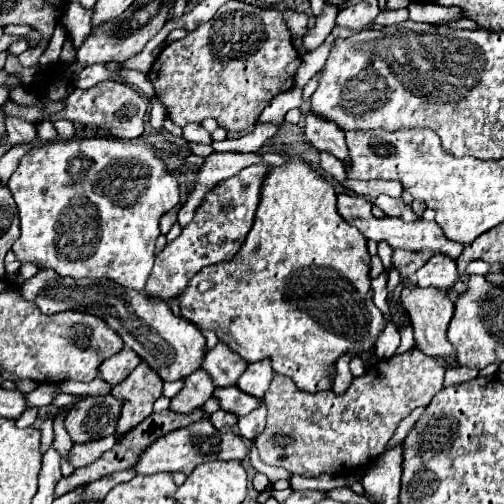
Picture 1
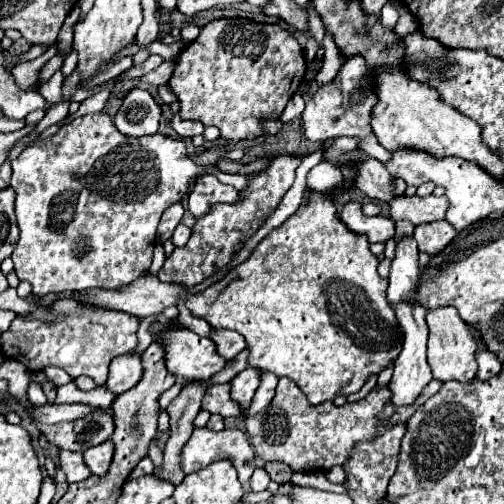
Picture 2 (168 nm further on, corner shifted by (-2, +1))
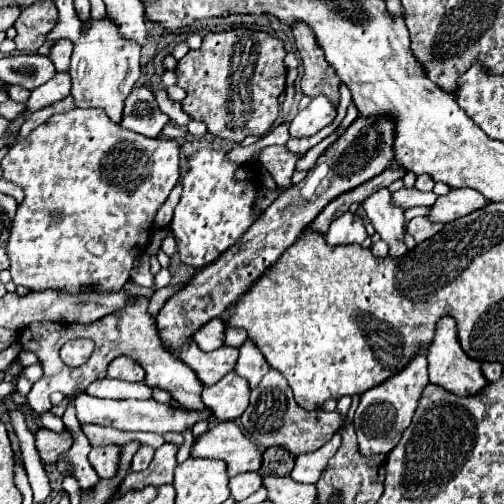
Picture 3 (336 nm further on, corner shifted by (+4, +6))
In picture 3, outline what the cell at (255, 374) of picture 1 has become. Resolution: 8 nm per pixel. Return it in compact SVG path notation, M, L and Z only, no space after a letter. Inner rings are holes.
M228 372L222 382L208 386L202 394L202 402L212 408L218 420L236 420L248 406L250 388L236 372Z

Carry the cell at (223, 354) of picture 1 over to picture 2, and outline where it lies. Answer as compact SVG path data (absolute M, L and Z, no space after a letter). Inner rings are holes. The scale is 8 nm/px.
M214 329L210 333L210 339L214 341L216 345L216 351L224 357L224 359L234 359L244 347L246 347L246 341L240 333L236 331L224 331L224 329Z

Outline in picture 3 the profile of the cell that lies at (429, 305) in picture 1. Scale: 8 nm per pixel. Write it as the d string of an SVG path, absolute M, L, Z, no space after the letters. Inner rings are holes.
M444 316L438 320L434 338L428 346L428 374L430 374L432 384L438 384L444 390L450 390L458 396L476 394L478 390L482 390L482 386L486 386L486 378L480 370L480 362L474 358L468 358L468 354L464 354L460 342L458 342L458 328L456 328L456 320L452 316Z

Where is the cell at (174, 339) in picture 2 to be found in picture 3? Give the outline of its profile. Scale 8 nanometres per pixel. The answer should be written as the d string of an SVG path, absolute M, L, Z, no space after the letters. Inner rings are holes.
M190 342L184 350L178 352L178 358L196 372L202 384L212 386L222 376L226 376L230 370L234 370L238 350L230 346L222 346L214 352L204 352L196 346L196 342Z

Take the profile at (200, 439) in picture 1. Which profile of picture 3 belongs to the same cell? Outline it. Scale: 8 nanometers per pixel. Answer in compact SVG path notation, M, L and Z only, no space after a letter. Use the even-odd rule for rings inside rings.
M232 420L220 422L218 426L198 436L192 444L190 456L224 460L230 476L258 470L262 462L258 448L240 432L240 428Z

